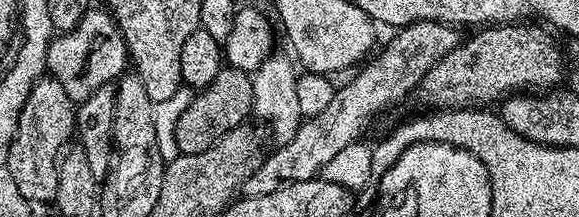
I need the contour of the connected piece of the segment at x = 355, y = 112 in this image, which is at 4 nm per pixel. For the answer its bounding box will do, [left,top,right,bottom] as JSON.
[241,21,461,197]

